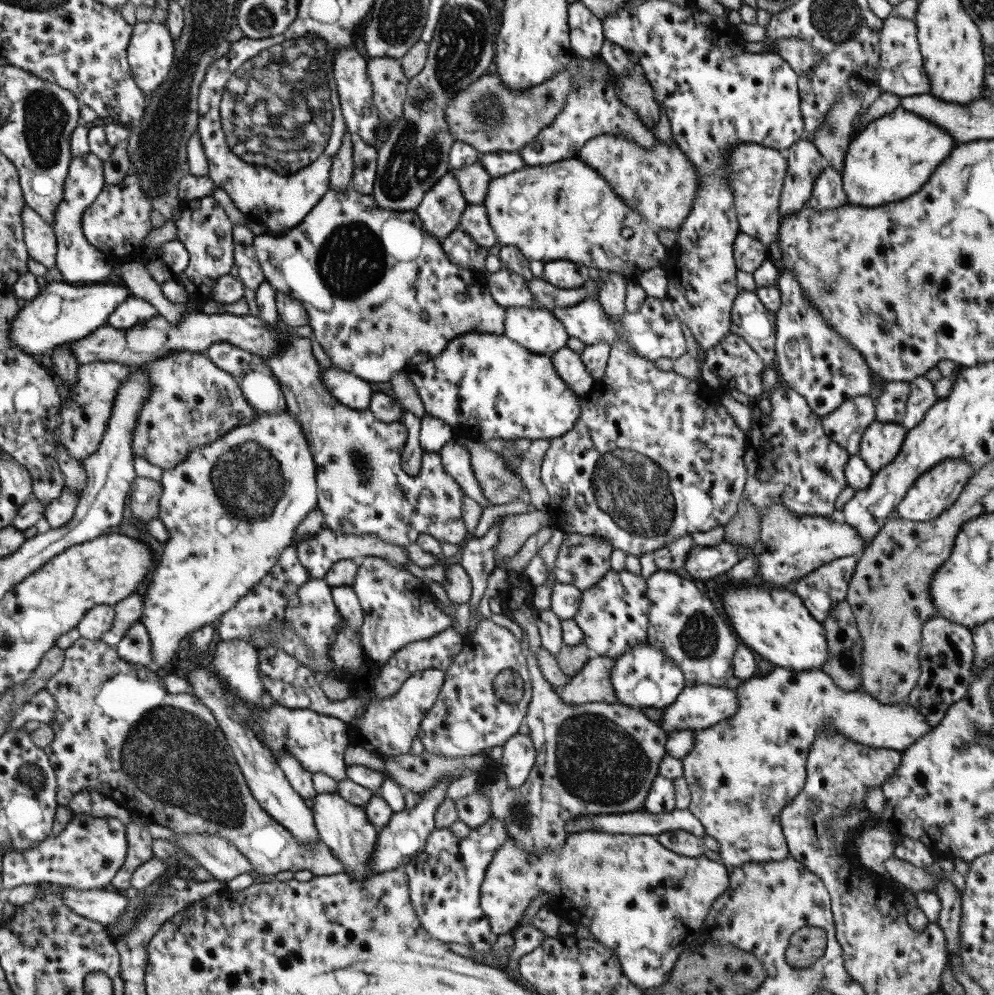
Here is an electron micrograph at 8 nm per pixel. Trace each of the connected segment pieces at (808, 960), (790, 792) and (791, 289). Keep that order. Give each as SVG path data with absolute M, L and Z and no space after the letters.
M812 925L798 928L788 940L784 952L785 962L792 967L807 967L813 964L826 947L826 932Z
M773 667L763 676L744 679L734 691L739 707L735 714L697 730L693 746L680 758L681 777L690 794L690 803L686 809L699 820L705 834L718 842L717 854L727 871L746 862L780 861L788 857L778 814L804 785L807 753L817 733L833 727L838 735L857 745L902 751L932 729L909 703L901 701L886 705L863 691L841 690L819 669L798 671Z
M780 270L775 287L780 292L779 308L772 314L775 317L774 364L779 379L800 394L819 418L833 412L843 401L859 395L877 399L883 383L880 388L871 383L873 372L863 357L828 325L809 301L804 300L791 272Z

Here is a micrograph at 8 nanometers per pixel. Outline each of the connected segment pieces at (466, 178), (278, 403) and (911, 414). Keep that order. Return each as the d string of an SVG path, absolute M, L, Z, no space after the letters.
M478 161L471 165L464 165L459 169L448 169L459 183L463 198L467 204L483 202L489 181L492 179Z
M226 342L210 344L205 350L205 355L215 363L215 366L227 372L234 379L243 398L255 414L277 414L277 412L281 412L286 408L279 383L277 383L275 376L271 374L270 368L262 358Z
M925 376L916 377L908 382L909 396L900 422L903 428L910 429L915 426L923 418L925 411L938 400L932 384L933 382L925 379Z

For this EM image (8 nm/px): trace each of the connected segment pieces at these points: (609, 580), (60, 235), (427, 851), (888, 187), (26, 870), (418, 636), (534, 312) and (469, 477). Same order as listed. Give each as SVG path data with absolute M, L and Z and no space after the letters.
M609 569L594 586L581 591L578 612L572 618L583 633L582 644L592 655L619 657L646 640L649 602L645 590L646 579L640 575L631 574L625 569L619 572Z
M87 152L81 157L73 157L69 162L67 177L64 180L62 201L54 212L54 222L51 222L57 243L57 258L55 268L59 270L64 283L71 284L100 284L113 267L102 253L90 246L83 237L80 220L83 211L97 198L106 182L102 174L102 162L93 154Z
M494 816L487 819L481 826L470 829L465 838L456 836L447 828L433 829L421 850L407 865L403 865L407 877L408 899L412 904L415 916L423 930L431 938L441 942L457 942L469 946L471 952L488 952L492 948L496 935L491 932L489 923L479 904L479 889L484 872L496 851L507 840L508 836L502 822Z
M897 108L869 122L849 142L841 169L842 189L850 205L874 207L908 198L924 186L935 168L954 149L955 142L941 128Z
M74 813L65 828L57 836L46 838L38 845L25 851L15 851L9 848L3 851L3 886L8 891L17 886L38 883L70 886L77 890L109 889L109 884L117 869L123 864L127 852L126 833L124 825L117 818L95 818L90 814Z
M379 556L358 559L359 565L351 590L361 608L360 634L362 653L380 667L399 648L411 642L429 640L435 634L453 626L451 619L441 611L441 604L430 593L427 585L403 569L390 565Z
M527 306L505 308L503 335L533 354L550 356L563 348L568 336L551 311Z
M449 439L436 452L440 456L444 471L455 479L463 489L464 496L472 498L482 509L490 502L483 496L475 477L473 476L467 449Z

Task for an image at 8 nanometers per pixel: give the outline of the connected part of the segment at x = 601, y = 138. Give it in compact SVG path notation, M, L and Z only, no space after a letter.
M599 134L580 148L579 160L603 176L614 193L656 230L677 231L681 227L691 210L700 182L695 168L681 154L675 141L665 144L657 139L650 149L644 149L623 136Z

